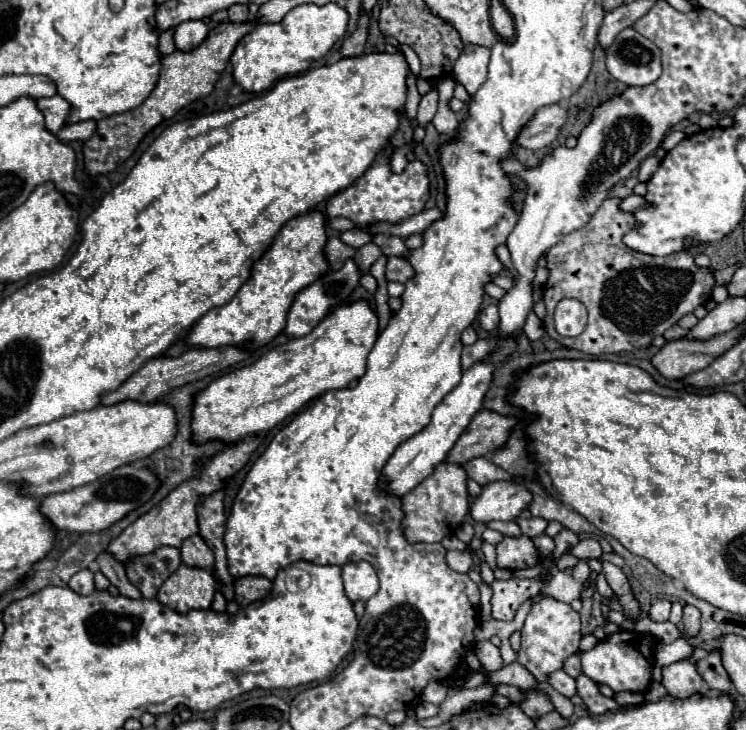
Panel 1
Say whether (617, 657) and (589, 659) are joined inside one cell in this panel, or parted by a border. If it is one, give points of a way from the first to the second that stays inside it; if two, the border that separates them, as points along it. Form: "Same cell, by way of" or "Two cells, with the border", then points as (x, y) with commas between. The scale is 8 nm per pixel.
Same cell, by way of (603, 649)

